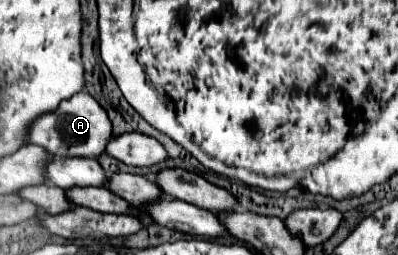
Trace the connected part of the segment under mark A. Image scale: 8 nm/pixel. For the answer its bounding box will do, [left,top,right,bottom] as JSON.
[26,91,112,157]

